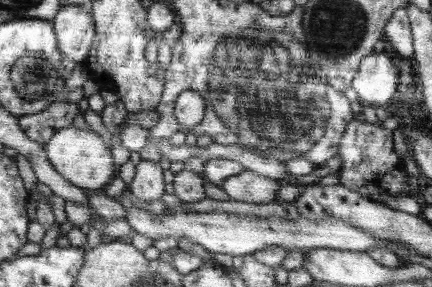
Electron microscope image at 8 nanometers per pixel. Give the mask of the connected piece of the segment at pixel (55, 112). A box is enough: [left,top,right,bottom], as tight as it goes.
[18,100,79,146]

